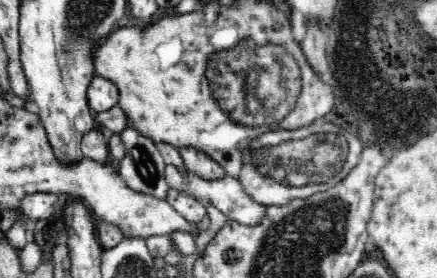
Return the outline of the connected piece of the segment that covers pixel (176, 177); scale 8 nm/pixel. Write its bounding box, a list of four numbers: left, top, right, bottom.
[165,164,266,226]

